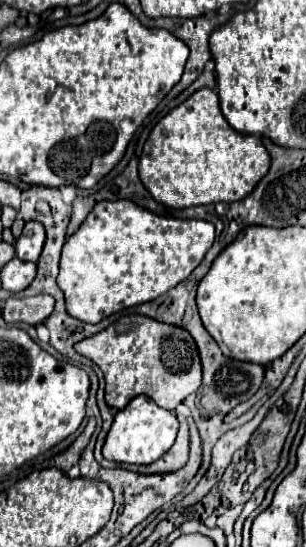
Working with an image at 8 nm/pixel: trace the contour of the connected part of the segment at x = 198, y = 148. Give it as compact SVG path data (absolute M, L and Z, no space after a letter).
M200 88L152 128L138 172L144 188L156 202L170 208L190 208L242 200L268 168L270 156L260 136L236 132L220 112L218 94L210 88Z

